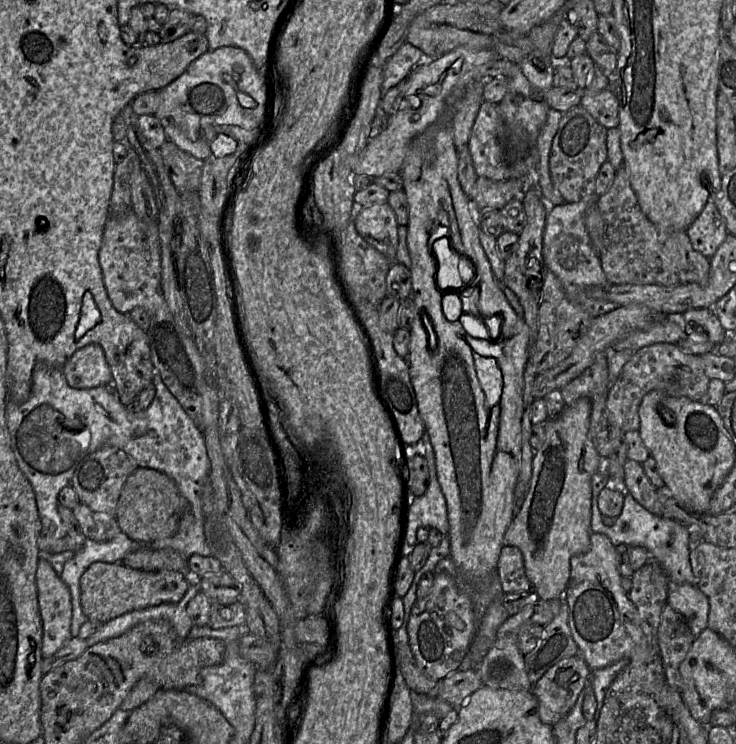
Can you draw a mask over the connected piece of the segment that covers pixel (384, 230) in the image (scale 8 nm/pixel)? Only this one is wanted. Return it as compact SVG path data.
M388 203L361 209L353 222L359 235L368 244L382 253L390 262L397 262L398 223Z

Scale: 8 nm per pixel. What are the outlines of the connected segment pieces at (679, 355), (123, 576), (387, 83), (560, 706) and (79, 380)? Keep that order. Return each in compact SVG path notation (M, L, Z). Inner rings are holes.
M658 343L632 354L629 361L624 365L619 377L610 384L608 398L606 402L607 418L609 426L614 426L624 433L639 431L640 418L639 406L643 397L652 390L662 390L667 395L673 397L686 397L694 401L699 399L707 392L710 379L706 376L701 355L691 355L683 353L676 344Z
M95 562L80 578L81 607L89 621L105 624L125 613L152 606L179 602L188 591L192 578L175 571L148 572L122 563Z
M407 42L401 45L384 66L381 98L388 90L404 80L418 62L431 62L435 59L437 58L427 58L420 49Z
M580 655L562 659L545 672L532 687L544 724L553 727L569 713L591 673Z
M96 343L77 350L61 370L68 385L75 389L106 386L112 380L104 350Z

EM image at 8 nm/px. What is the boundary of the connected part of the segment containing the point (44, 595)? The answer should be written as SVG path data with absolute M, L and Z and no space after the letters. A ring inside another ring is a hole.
M43 555L37 565L36 587L42 624L41 655L46 659L72 638L71 593Z

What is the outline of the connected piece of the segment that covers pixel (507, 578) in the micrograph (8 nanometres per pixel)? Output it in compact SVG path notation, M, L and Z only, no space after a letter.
M504 546L497 563L497 573L505 594L518 593L531 588L526 576L523 554L515 546Z

